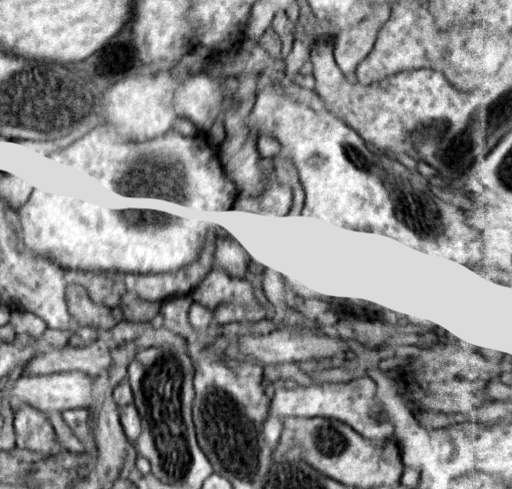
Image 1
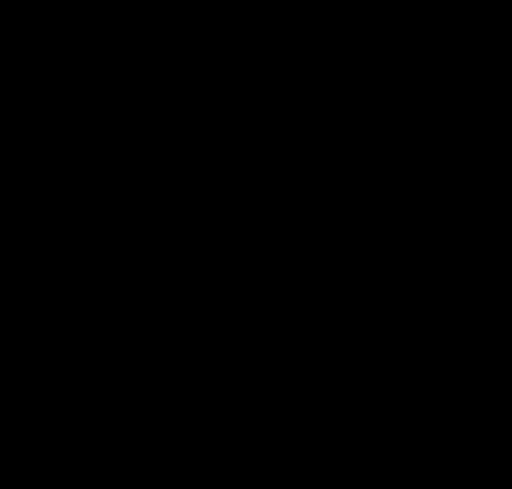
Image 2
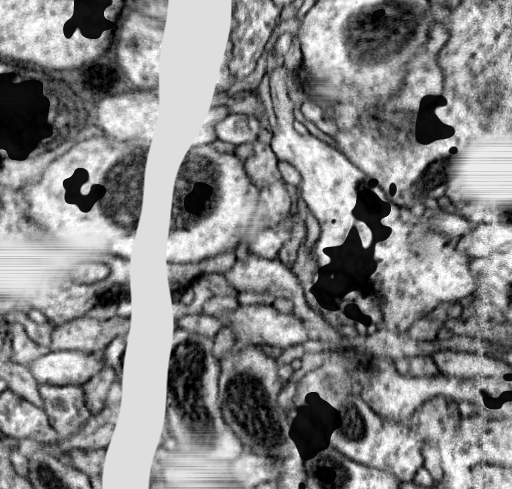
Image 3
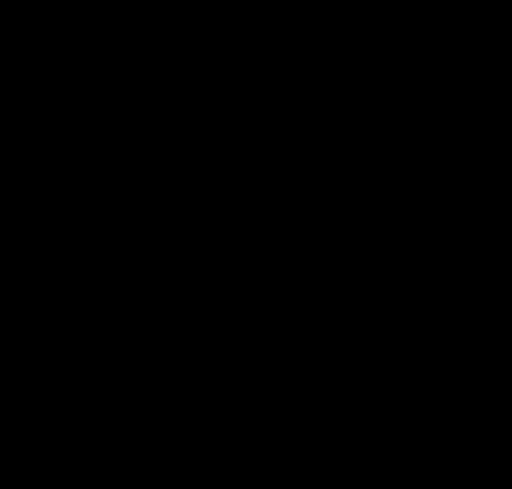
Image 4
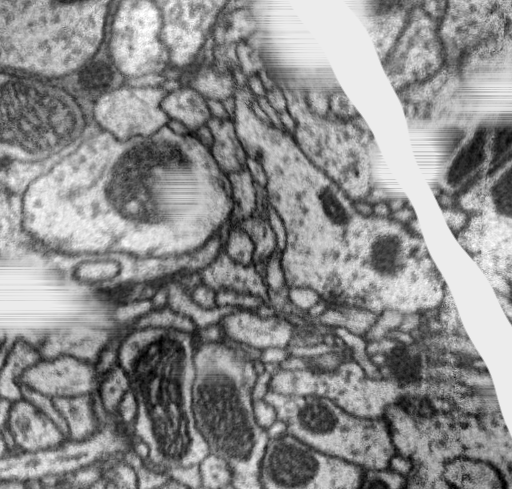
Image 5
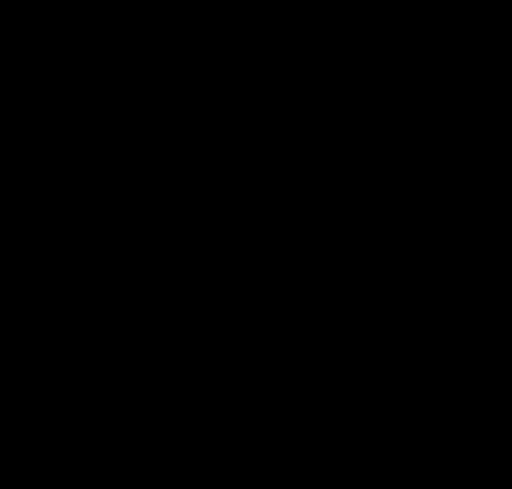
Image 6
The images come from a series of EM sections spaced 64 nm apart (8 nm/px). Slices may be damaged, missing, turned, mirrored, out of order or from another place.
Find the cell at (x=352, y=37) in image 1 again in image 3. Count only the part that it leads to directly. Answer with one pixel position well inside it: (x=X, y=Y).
(x=345, y=114)

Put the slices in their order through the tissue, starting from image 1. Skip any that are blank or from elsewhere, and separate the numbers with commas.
1, 5, 3

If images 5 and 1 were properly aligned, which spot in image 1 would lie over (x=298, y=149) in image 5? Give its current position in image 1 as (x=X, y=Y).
(x=319, y=105)

